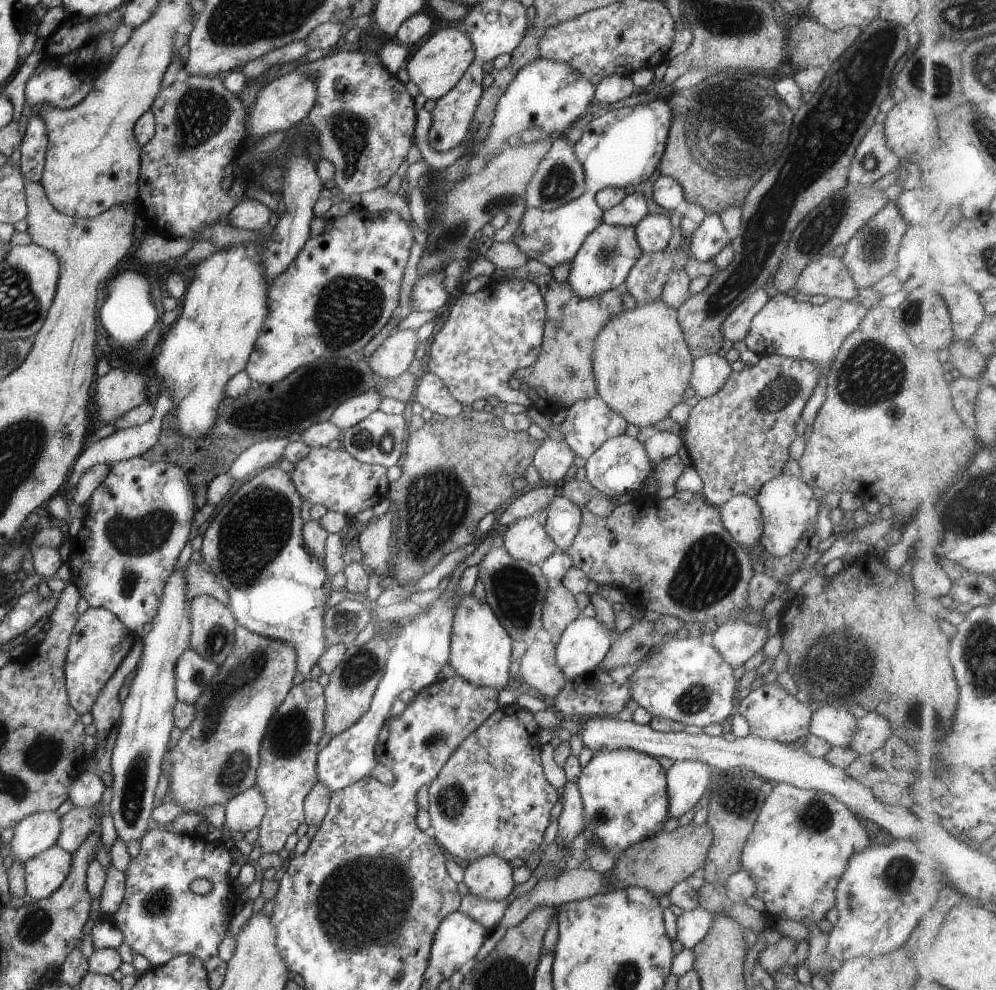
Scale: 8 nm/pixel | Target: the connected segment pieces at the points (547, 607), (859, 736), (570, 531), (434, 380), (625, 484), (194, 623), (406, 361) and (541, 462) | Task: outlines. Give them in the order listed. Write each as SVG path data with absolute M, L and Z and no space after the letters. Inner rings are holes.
M558 583L543 599L541 611L541 628L549 633L550 640L556 643L561 638L563 629L569 622L575 620L580 610L571 594L561 583Z
M865 711L865 714L857 719L855 736L849 743L849 747L858 755L869 754L883 746L891 734L892 728L889 728L889 722L885 718L876 712Z
M561 495L555 496L546 508L545 532L553 540L556 551L564 552L577 532L581 508Z
M432 372L420 373L421 380L415 387L415 402L419 402L421 407L428 409L432 413L440 414L444 417L454 417L461 412L462 404L459 404L449 390L445 388L445 383L441 378L437 378Z
M627 435L608 438L593 454L586 458L584 468L586 481L600 493L607 496L619 496L631 490L640 490L645 478L651 476L651 461L645 452L644 443Z
M203 594L190 600L189 647L203 660L221 664L233 646L234 614L225 603Z
M411 329L399 330L384 338L367 357L373 374L389 379L399 376L413 360L417 344L416 333Z
M545 437L532 457L532 465L541 480L555 484L565 476L573 458L575 455L565 441Z

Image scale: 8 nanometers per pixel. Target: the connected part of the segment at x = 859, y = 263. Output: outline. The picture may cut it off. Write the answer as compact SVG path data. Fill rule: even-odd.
M891 197L885 206L877 214L871 216L865 224L861 224L861 228L857 228L857 232L844 244L845 251L840 259L845 264L845 268L849 270L851 280L857 289L871 288L875 282L881 280L895 268L897 248L899 248L901 236L908 226L909 224L901 218Z

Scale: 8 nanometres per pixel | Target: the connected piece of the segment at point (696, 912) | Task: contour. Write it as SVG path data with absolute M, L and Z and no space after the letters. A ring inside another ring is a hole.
M700 906L693 908L693 910L685 910L677 916L674 924L676 926L676 939L684 947L695 946L709 930L711 920L713 920L713 914Z

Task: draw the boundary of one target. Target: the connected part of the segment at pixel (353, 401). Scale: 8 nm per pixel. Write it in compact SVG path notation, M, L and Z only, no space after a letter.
M375 390L361 392L357 396L348 397L330 414L328 420L343 431L349 426L357 424L367 414L377 410L381 400L383 400L383 396L379 396Z

